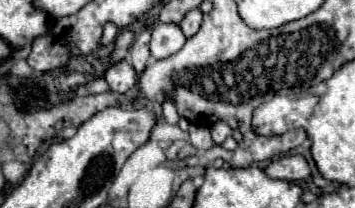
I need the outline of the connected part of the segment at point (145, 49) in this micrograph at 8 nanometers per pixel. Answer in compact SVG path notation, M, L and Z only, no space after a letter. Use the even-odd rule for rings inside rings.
M143 31L135 39L135 43L131 45L131 51L129 51L129 59L127 61L131 63L131 67L137 73L141 73L147 67L149 59L151 59L151 55L149 55L149 41L151 41L151 31Z

